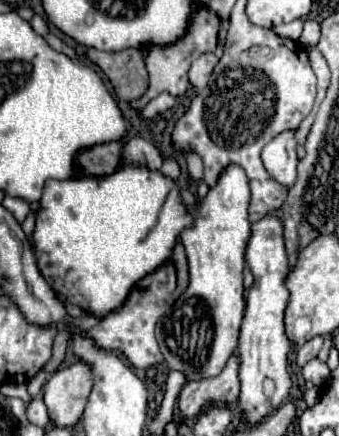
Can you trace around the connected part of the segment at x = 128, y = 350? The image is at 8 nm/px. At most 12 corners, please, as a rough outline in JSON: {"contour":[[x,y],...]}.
{"contour":[[175,265],[143,277],[83,335],[135,369],[161,365],[155,321],[175,291]]}

